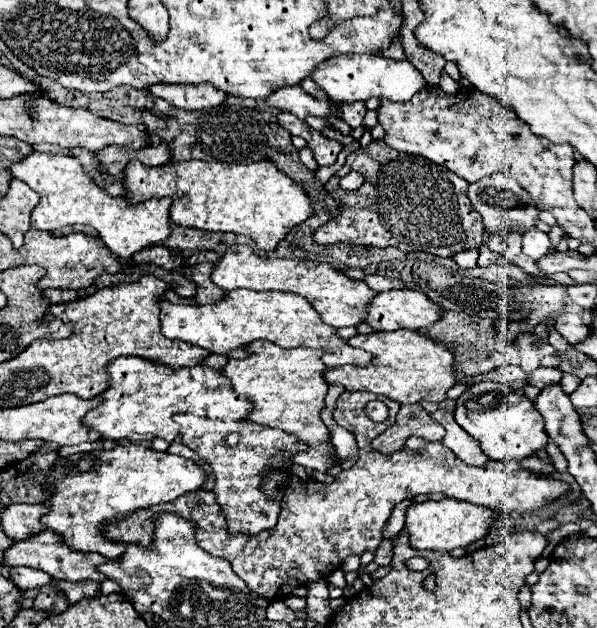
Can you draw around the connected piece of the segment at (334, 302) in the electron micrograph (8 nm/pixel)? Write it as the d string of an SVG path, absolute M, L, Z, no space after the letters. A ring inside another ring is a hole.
M232 244L226 254L214 264L212 268L212 282L222 290L234 288L252 288L252 290L280 290L280 292L294 292L304 296L312 308L320 314L322 322L334 328L340 326L356 326L366 316L366 304L374 290L370 290L360 280L346 278L340 270L332 268L330 264L322 262L304 262L304 260L280 260L280 258L260 258L252 252L250 246Z

